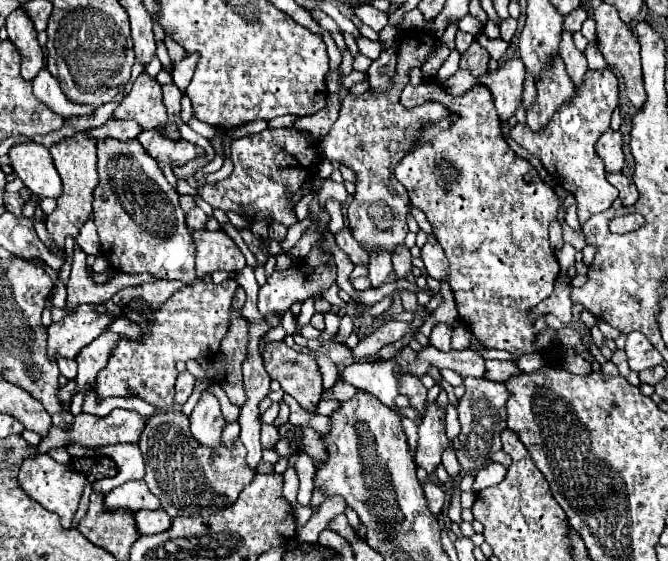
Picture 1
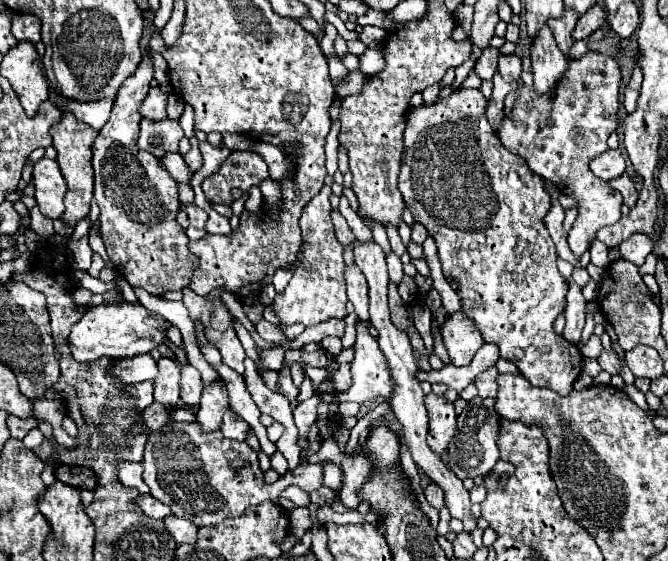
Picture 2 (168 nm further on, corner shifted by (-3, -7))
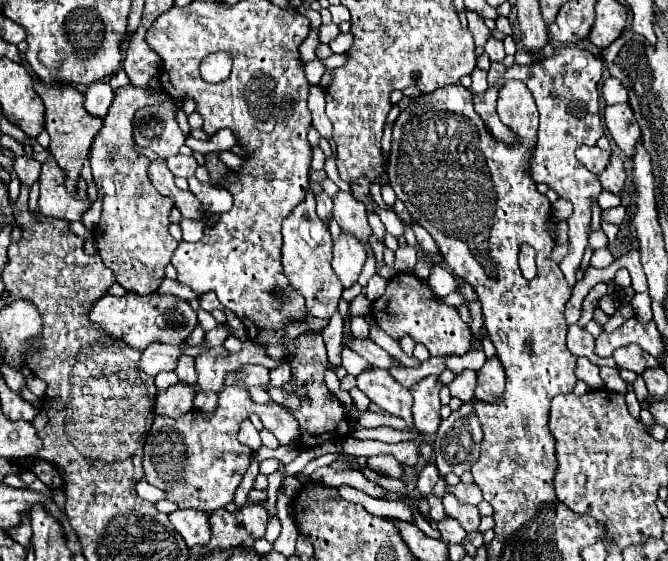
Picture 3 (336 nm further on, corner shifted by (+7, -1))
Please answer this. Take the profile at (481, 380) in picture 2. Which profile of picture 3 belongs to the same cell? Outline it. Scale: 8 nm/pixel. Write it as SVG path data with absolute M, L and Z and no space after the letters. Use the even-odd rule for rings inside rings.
M462 371L456 375L456 379L448 385L450 395L458 397L460 401L472 401L474 389L476 389L476 371Z

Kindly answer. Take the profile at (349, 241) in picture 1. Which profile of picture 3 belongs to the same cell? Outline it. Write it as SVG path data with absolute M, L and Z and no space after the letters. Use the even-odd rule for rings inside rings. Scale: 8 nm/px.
M316 193L314 195L316 205L318 205L318 215L322 221L328 221L332 217L332 199L326 193Z

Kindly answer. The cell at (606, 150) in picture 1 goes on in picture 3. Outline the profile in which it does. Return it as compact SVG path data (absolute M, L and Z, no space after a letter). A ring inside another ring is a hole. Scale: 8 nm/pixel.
M580 147L580 149L576 149L576 157L588 171L592 171L596 175L600 171L604 171L610 161L610 153L602 151L598 147Z

